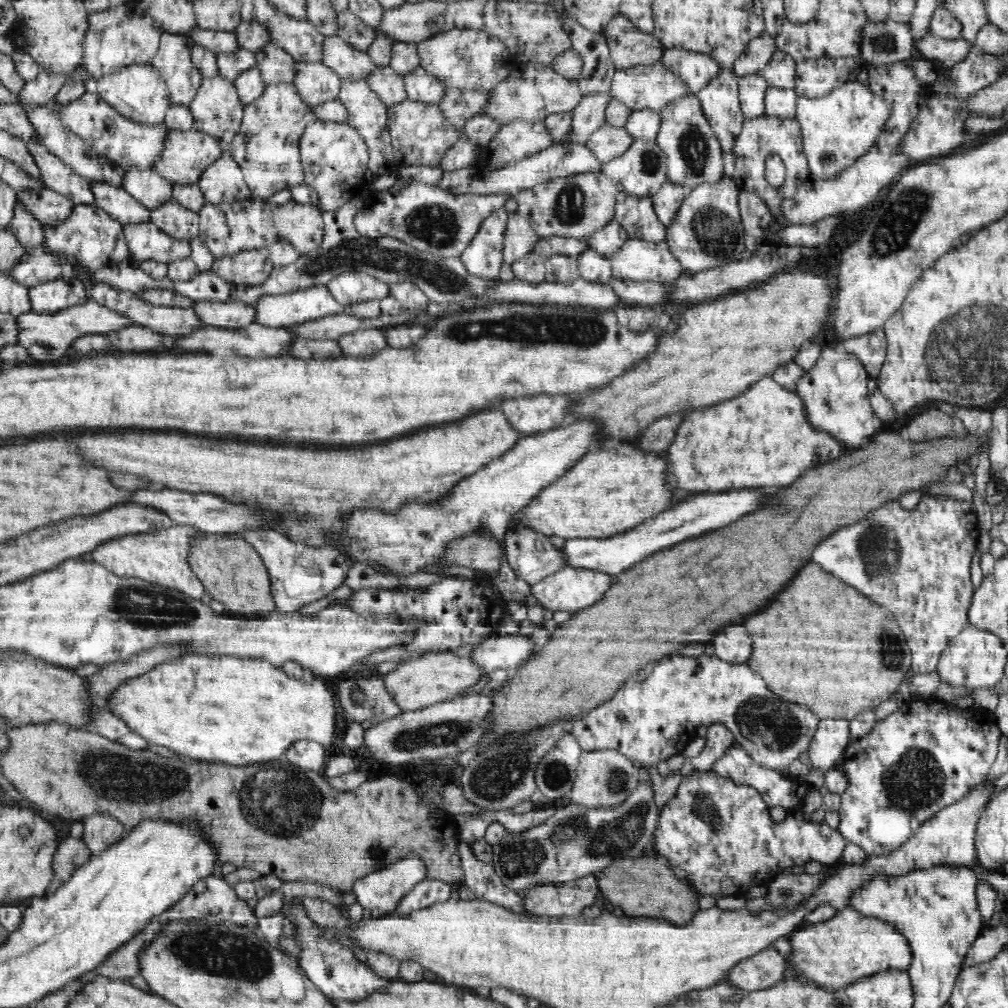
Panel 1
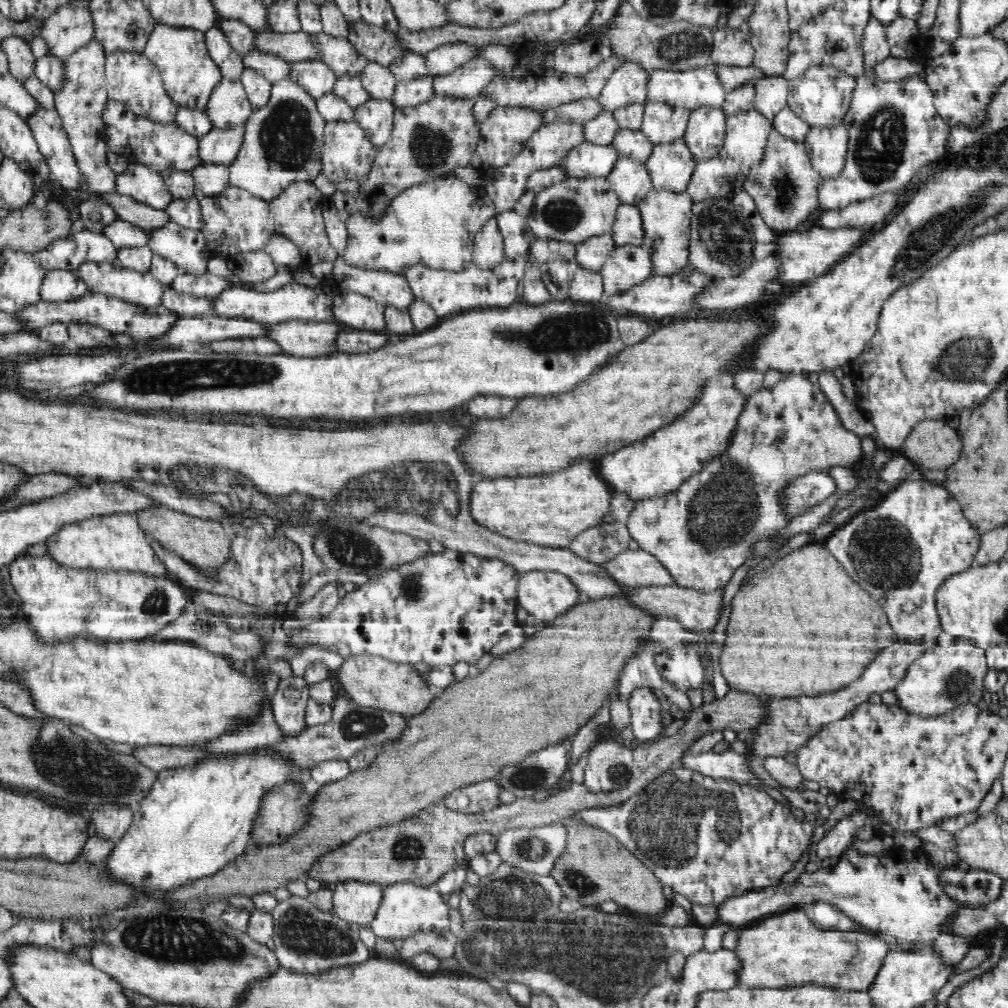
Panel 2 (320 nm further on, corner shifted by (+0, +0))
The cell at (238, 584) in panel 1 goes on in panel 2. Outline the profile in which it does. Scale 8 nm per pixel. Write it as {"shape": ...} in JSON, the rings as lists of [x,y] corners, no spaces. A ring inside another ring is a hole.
{"shape":[[[166,505],[154,507],[153,510],[138,511],[134,517],[149,540],[155,540],[178,555],[180,559],[190,563],[200,575],[215,576],[218,581],[217,575],[221,574],[220,570],[226,566],[228,560],[234,558],[232,534],[220,521],[190,516],[169,509]]]}

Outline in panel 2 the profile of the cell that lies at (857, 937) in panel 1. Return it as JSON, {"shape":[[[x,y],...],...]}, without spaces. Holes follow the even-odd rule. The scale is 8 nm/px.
{"shape":[[[795,909],[767,916],[739,928],[738,943],[733,951],[738,953],[742,961],[738,986],[743,988],[790,988],[815,984],[817,987],[866,993],[892,948],[889,940],[866,931],[819,929],[802,909]]]}

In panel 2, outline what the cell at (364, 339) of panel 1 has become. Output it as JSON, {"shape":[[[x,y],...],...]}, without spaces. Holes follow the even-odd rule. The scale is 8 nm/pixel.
{"shape":[[[290,320],[270,325],[267,337],[278,343],[284,355],[317,358],[336,352],[336,336],[344,329],[333,321]]]}

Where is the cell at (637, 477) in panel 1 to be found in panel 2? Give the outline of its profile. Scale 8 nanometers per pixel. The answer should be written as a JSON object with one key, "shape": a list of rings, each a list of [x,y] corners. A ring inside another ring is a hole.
{"shape":[[[576,462],[554,474],[480,480],[473,488],[470,508],[473,520],[502,536],[543,547],[564,548],[570,546],[575,536],[598,525],[609,514],[613,495],[608,481],[600,480],[594,464]]]}

